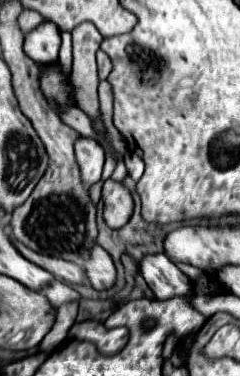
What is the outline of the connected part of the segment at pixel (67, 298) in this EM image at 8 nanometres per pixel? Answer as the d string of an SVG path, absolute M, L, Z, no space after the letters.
M54 280L54 282L52 282L48 288L44 288L42 292L44 292L44 296L48 298L48 302L50 302L54 308L60 308L60 306L66 304L66 302L82 300L82 296L80 296L74 288L70 288L70 286L64 284L64 282L58 282L58 280Z

